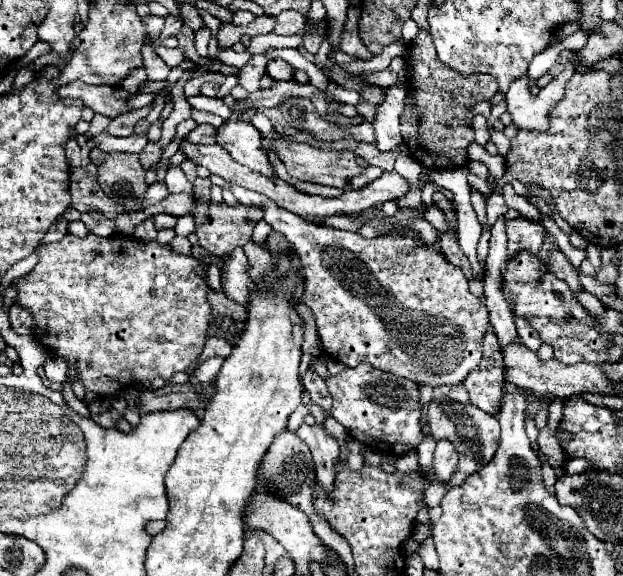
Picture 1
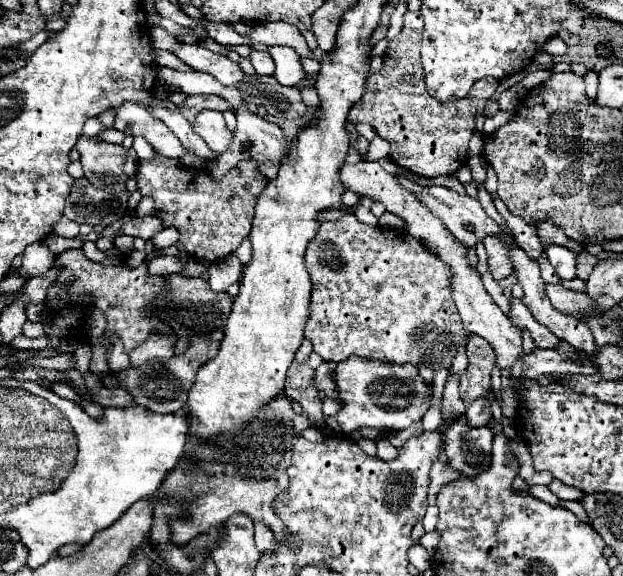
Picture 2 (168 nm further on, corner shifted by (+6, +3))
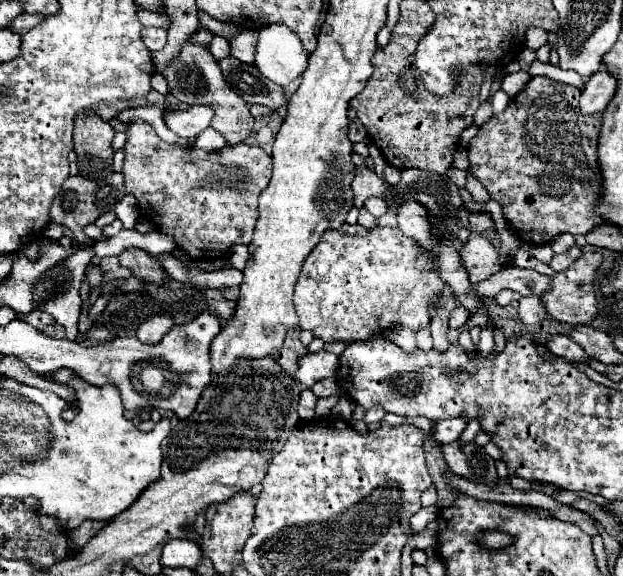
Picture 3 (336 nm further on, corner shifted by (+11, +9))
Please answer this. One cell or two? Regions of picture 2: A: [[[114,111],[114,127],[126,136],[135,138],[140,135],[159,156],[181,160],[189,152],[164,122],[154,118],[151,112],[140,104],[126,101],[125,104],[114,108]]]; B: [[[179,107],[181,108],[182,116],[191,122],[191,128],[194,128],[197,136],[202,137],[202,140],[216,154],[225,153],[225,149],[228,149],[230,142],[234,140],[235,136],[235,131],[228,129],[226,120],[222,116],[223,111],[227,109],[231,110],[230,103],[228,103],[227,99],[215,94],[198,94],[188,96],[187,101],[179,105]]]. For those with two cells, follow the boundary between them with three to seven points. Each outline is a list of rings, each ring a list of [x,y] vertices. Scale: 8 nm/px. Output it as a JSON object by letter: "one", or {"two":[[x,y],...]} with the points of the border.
{"A":"one","B":{"two":[[221,112],[206,108],[191,122]]}}

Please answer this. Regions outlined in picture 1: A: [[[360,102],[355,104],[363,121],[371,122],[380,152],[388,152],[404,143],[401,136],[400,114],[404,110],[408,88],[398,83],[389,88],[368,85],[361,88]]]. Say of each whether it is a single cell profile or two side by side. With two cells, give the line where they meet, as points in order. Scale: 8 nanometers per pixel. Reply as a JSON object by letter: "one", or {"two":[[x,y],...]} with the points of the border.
{"A":{"two":[[387,88],[385,98],[377,107],[372,123]]}}

